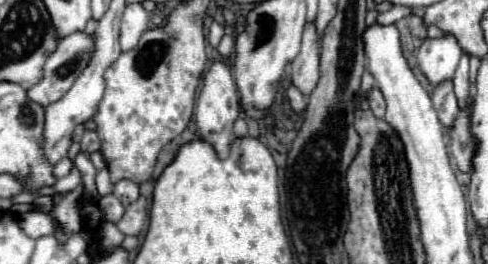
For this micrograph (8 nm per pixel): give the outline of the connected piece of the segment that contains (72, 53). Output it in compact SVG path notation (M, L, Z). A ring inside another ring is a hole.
M75 32L73 36L61 38L57 50L43 66L41 82L27 90L29 100L49 106L51 102L57 102L61 96L65 96L73 80L89 62L89 52L93 52L93 40L85 32Z

